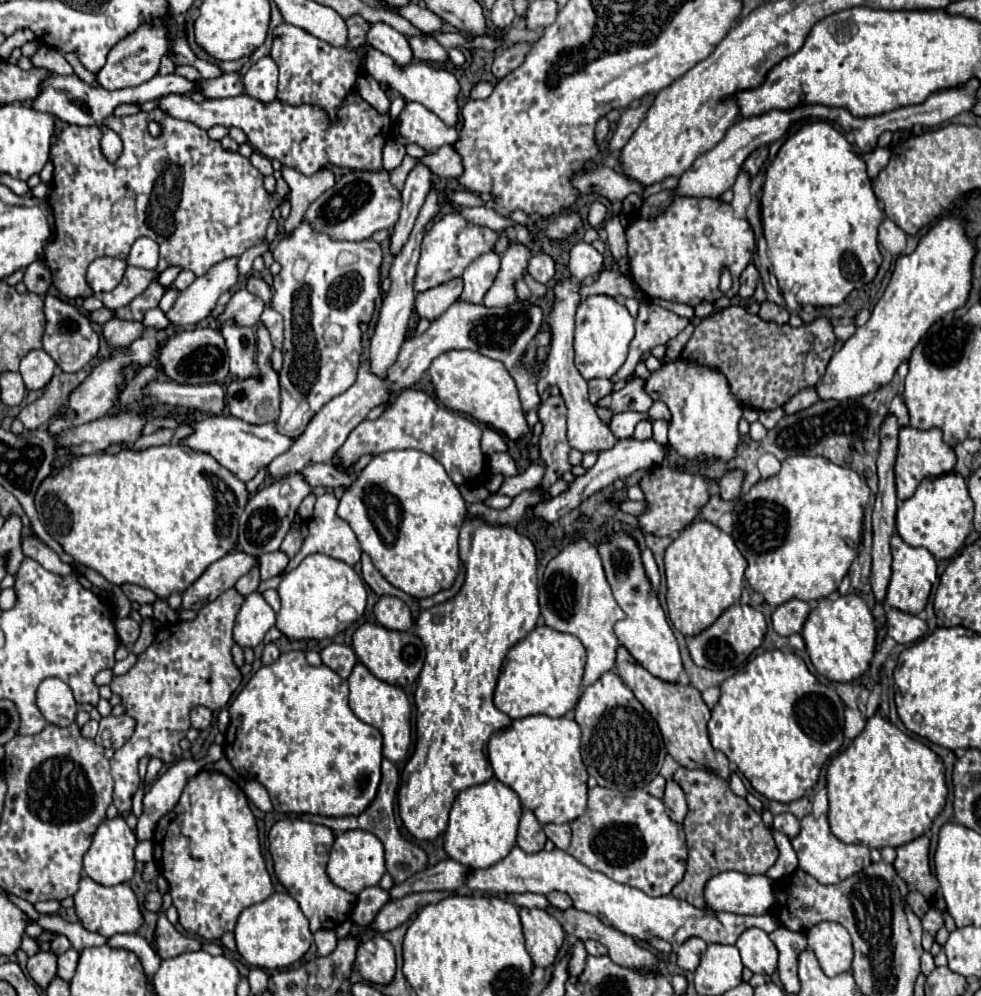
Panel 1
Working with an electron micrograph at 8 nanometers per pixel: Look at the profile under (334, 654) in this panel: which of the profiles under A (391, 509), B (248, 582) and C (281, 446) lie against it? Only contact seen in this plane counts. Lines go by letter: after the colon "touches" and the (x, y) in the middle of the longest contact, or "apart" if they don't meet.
A: apart
B: apart
C: apart

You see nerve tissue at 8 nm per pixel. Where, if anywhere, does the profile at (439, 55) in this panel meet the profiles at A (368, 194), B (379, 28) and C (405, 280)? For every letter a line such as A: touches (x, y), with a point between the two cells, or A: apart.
A: apart
B: touches (409, 47)
C: apart

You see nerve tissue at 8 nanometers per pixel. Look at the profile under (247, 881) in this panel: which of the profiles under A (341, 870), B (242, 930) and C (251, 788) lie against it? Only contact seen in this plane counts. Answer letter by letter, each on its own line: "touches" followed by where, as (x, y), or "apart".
A: apart
B: touches (249, 906)
C: touches (245, 795)

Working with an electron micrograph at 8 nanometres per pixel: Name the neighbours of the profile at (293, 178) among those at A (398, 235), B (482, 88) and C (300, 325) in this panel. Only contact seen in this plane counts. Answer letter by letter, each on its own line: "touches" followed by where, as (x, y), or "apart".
A: apart
B: apart
C: touches (294, 228)

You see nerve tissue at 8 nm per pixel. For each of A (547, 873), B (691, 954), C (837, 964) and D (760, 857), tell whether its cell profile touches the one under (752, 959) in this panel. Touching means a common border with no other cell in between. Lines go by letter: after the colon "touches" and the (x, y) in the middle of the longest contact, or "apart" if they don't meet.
A: touches (749, 928)
B: apart
C: apart
D: apart

